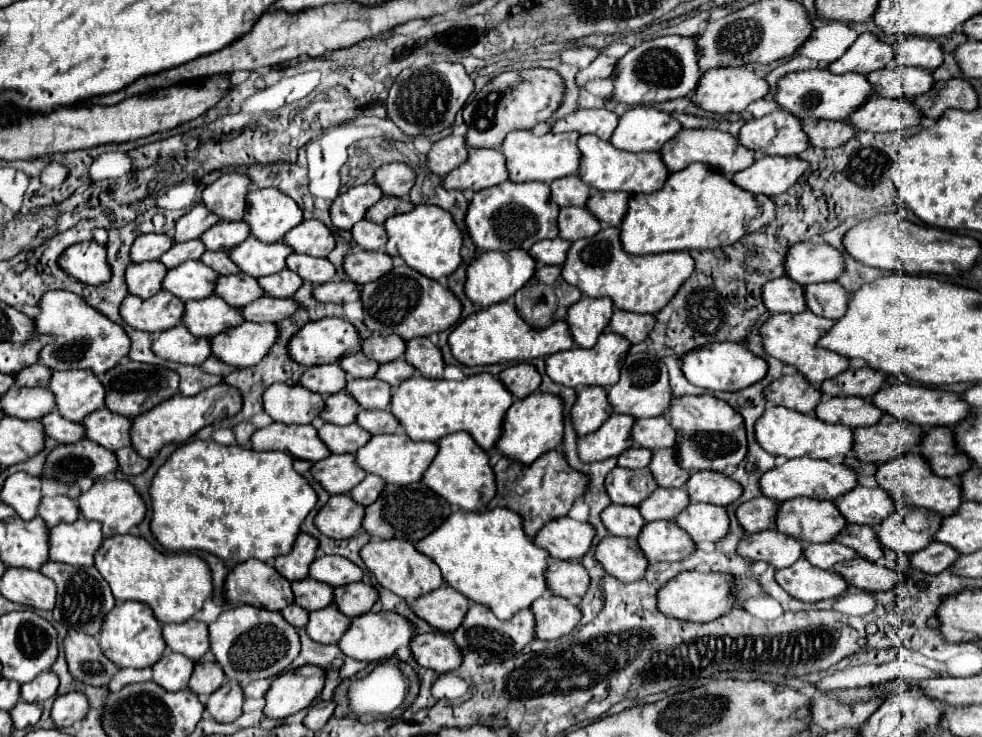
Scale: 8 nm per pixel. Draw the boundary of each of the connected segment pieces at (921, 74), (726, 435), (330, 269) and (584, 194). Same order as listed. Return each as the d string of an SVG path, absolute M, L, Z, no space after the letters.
M889 65L879 71L873 71L867 75L867 79L875 87L877 95L891 97L891 99L917 97L929 91L935 83L933 69L901 67L901 65Z
M709 395L677 397L671 405L669 421L677 429L677 457L685 469L723 471L727 465L739 465L747 453L743 417L721 399Z
M303 253L289 255L287 267L297 271L303 277L303 281L311 281L315 285L327 283L327 281L335 279L335 275L337 275L337 269L329 259L317 259L317 257L303 255Z
M569 175L551 183L551 199L559 207L567 207L567 205L585 207L589 193L591 189L583 183L583 179L579 179L579 175Z

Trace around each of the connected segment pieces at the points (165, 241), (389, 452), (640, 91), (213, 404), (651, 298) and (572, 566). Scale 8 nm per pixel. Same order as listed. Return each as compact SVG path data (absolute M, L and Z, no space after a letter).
M165 233L141 235L139 239L135 239L135 243L131 247L131 259L135 263L159 259L165 251L169 251L169 247L173 247L173 243L175 243L173 237L169 237Z
M405 433L393 435L375 435L367 445L357 451L357 465L363 467L367 473L375 473L385 479L385 483L415 483L421 481L423 473L431 465L439 451L437 443L419 443L411 441Z
M665 35L645 41L619 59L615 69L615 99L627 105L653 105L693 93L701 79L699 47L693 37Z
M225 383L203 389L201 393L193 395L193 397L175 395L175 399L167 399L167 403L159 403L159 407L153 407L151 411L147 411L147 415L139 415L139 419L133 419L133 431L131 431L133 449L141 457L151 459L165 445L169 445L169 443L181 445L185 441L189 441L205 425L233 417L237 411L241 411L241 407L243 407L243 399L239 397L239 391L235 391L235 387L227 387Z
M603 227L597 235L577 239L567 251L563 279L589 297L611 297L617 309L635 313L657 313L673 297L683 281L695 271L695 259L687 251L659 255L631 255L623 249L617 227Z
M551 559L547 567L547 587L555 595L579 599L589 589L589 573L579 561Z

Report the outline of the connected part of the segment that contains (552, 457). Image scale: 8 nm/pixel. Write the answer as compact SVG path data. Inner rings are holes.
M547 451L547 455L541 455L531 465L519 463L511 457L501 457L493 471L497 477L497 495L487 505L487 509L507 507L519 511L519 515L523 515L523 527L529 537L535 537L549 521L565 517L571 511L573 503L577 499L583 499L589 485L585 473L569 467L563 451Z

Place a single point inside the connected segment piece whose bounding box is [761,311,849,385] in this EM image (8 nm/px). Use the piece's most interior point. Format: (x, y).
(792, 339)

